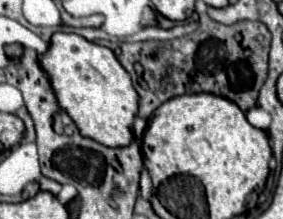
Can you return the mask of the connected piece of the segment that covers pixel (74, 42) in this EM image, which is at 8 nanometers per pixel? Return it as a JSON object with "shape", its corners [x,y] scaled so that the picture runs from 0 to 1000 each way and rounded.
{"shape":[[[191,151],[170,233],[141,260],[141,297],[184,361],[205,470],[261,543],[297,626],[318,626],[382,671],[424,671],[466,644],[466,553],[488,498],[488,425],[466,397],[459,342],[438,324],[438,306],[417,288],[417,269],[382,215],[304,187],[297,169],[261,151]]]}

